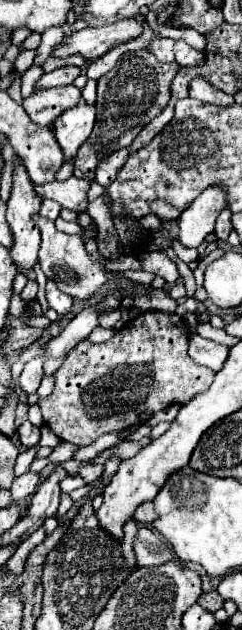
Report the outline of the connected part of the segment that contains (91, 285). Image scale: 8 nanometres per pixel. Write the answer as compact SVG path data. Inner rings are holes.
M36 214L32 220L38 224L38 228L42 232L38 262L40 262L40 268L44 270L44 274L48 278L54 278L54 282L58 284L58 288L62 292L66 292L74 298L90 298L108 280L108 274L100 268L100 264L90 260L90 256L84 248L84 240L80 236L70 236L70 234L56 230L54 222L48 218L42 218L40 214Z

